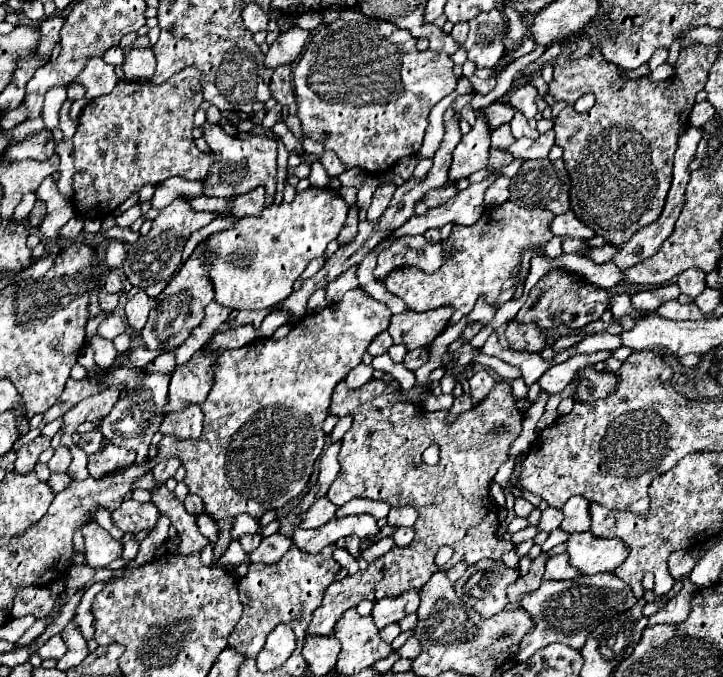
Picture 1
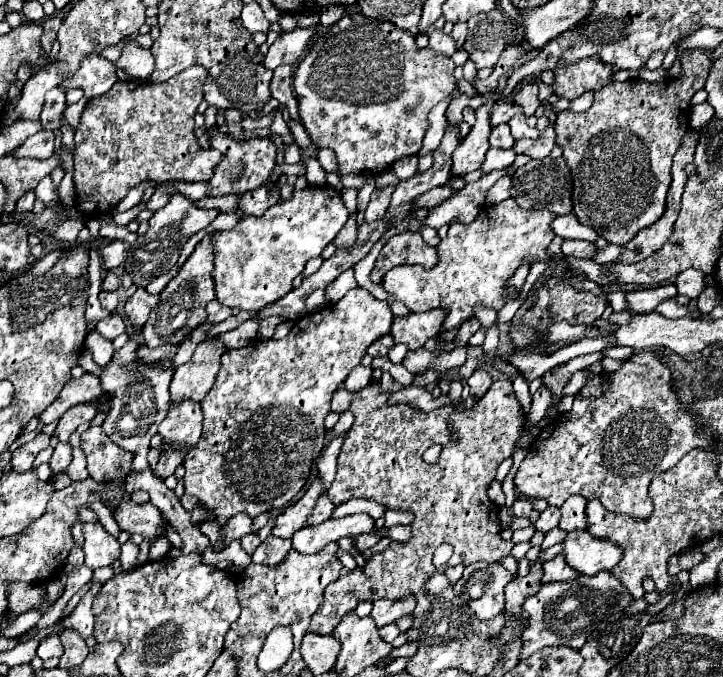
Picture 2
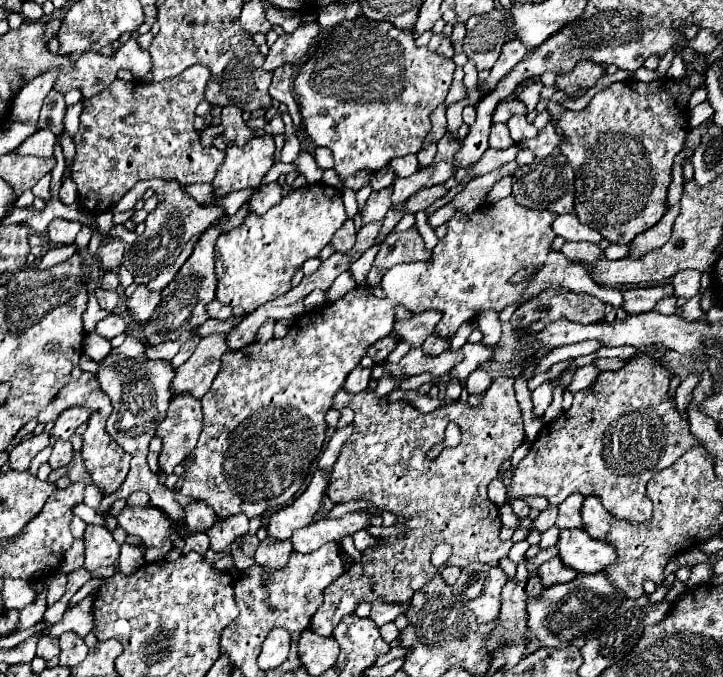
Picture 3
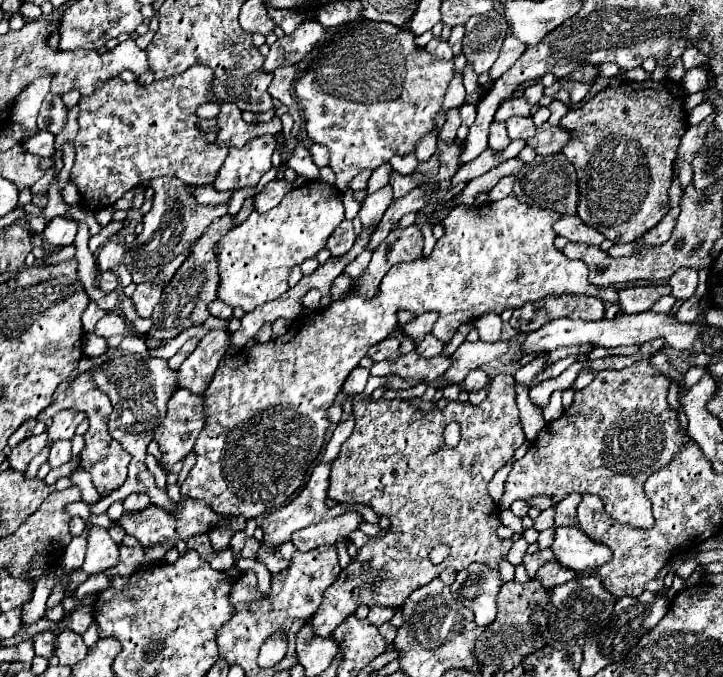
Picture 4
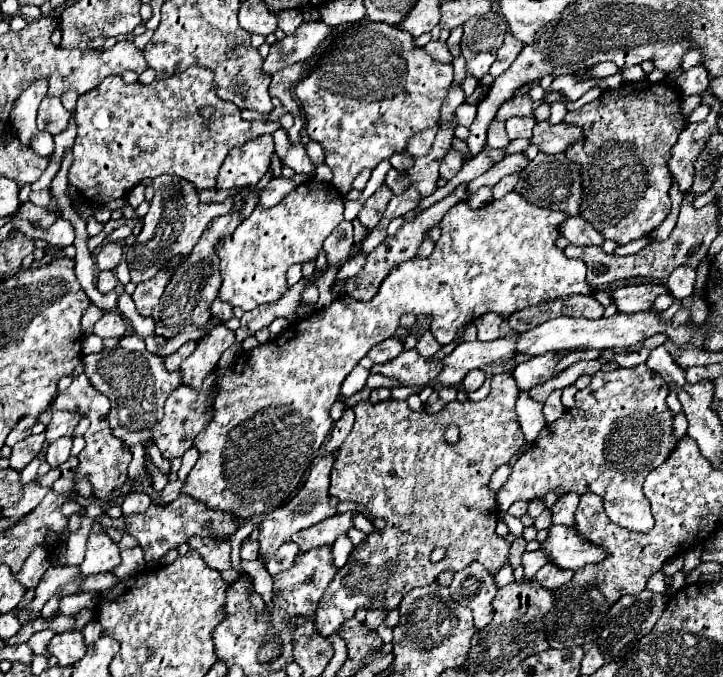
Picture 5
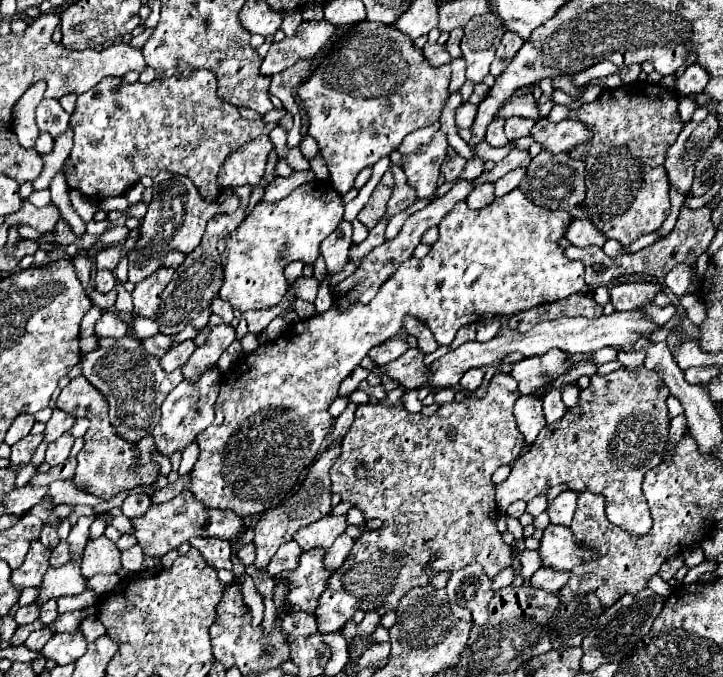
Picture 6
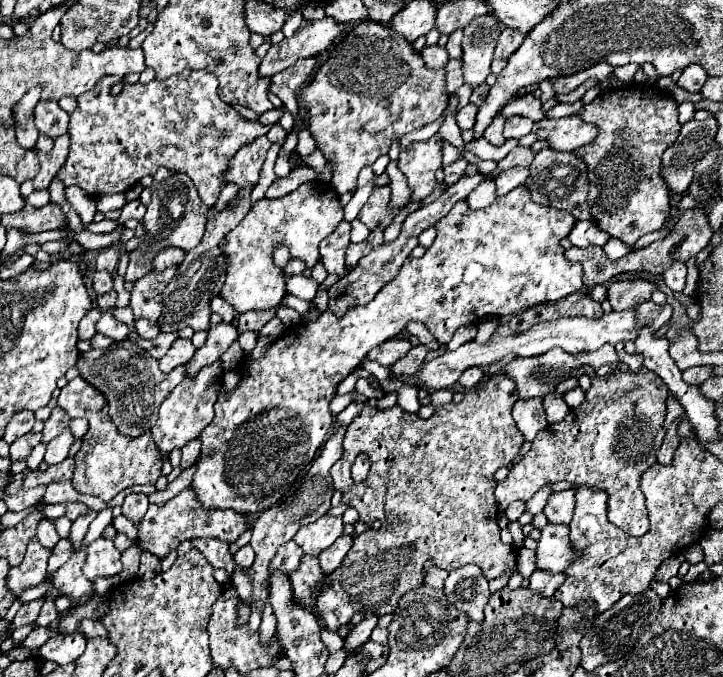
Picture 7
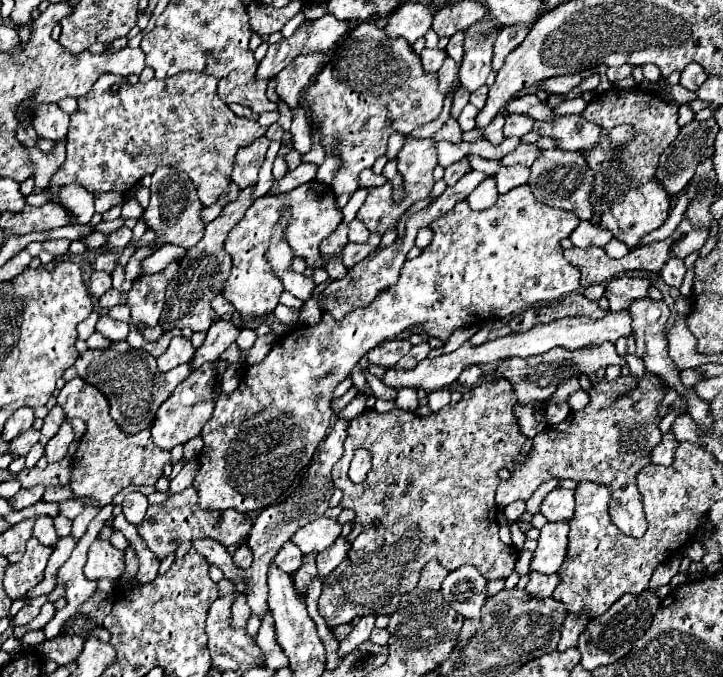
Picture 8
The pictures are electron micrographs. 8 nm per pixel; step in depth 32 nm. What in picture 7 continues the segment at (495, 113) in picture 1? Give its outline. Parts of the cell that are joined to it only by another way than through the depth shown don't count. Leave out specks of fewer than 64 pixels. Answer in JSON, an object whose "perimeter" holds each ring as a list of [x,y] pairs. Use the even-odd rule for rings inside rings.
{"perimeter":[[[524,94],[524,96],[516,96],[512,98],[504,108],[502,108],[502,114],[508,118],[508,116],[526,116],[530,120],[542,120],[542,118],[548,118],[548,112],[542,108],[542,102],[534,96],[534,94]]]}

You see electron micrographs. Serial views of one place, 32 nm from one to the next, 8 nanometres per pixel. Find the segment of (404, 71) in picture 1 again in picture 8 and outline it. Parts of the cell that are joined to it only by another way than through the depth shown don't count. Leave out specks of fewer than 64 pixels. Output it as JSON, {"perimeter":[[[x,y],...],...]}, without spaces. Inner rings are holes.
{"perimeter":[[[362,22],[354,30],[348,32],[344,42],[336,44],[328,52],[328,62],[316,76],[316,82],[306,90],[306,102],[310,110],[310,120],[320,124],[322,128],[322,144],[326,152],[338,152],[344,160],[340,172],[336,174],[332,182],[332,190],[336,196],[348,194],[352,196],[358,190],[358,174],[364,168],[372,168],[378,156],[384,156],[388,136],[392,132],[410,134],[414,128],[432,122],[440,116],[444,94],[436,88],[436,74],[426,74],[422,70],[418,54],[412,50],[412,46],[406,40],[392,40],[386,38],[384,32],[376,24]],[[350,76],[362,76],[352,88],[350,88]]]}

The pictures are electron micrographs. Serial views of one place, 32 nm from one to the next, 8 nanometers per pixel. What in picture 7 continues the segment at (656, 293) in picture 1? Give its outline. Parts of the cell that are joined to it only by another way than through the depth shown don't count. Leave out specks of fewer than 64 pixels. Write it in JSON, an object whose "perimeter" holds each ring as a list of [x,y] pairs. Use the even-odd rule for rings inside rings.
{"perimeter":[[[616,280],[608,286],[608,300],[612,304],[612,310],[630,310],[632,306],[650,300],[650,294],[656,286],[648,280]]]}

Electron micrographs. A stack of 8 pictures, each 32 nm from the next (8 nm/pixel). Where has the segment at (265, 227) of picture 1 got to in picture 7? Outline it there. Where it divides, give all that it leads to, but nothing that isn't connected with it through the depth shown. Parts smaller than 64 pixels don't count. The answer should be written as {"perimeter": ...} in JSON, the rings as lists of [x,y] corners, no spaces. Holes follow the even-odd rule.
{"perimeter":[[[312,180],[282,198],[258,200],[244,216],[244,220],[234,230],[230,230],[222,242],[222,250],[228,254],[230,266],[220,296],[224,296],[224,300],[228,300],[240,314],[250,310],[262,312],[276,308],[286,290],[282,272],[272,264],[270,258],[272,246],[286,244],[292,258],[300,258],[306,262],[306,266],[312,268],[320,258],[318,244],[328,234],[332,234],[340,222],[342,206],[336,192],[332,192],[332,184],[326,182]]]}

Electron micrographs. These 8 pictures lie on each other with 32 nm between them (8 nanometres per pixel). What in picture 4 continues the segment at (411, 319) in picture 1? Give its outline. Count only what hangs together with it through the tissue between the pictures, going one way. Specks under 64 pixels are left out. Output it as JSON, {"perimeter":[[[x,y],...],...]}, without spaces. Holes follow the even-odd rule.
{"perimeter":[[[420,314],[420,316],[416,316],[410,324],[406,324],[402,330],[404,330],[404,334],[406,336],[410,336],[416,344],[432,330],[432,324],[436,322],[436,314]]]}

